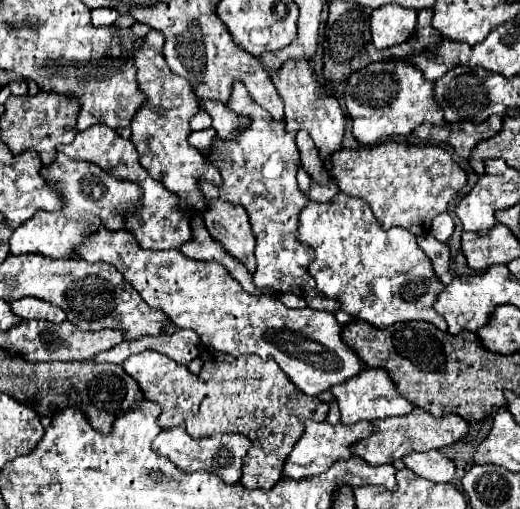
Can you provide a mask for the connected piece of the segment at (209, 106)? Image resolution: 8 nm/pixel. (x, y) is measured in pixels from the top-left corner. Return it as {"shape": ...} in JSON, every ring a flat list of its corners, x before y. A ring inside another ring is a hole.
{"shape":[[207,101,207,103,203,103,203,109,211,115,213,129,223,139,233,139,237,135,237,131,239,131,239,123,245,123,245,119,239,119,239,115,229,111,223,103]]}

